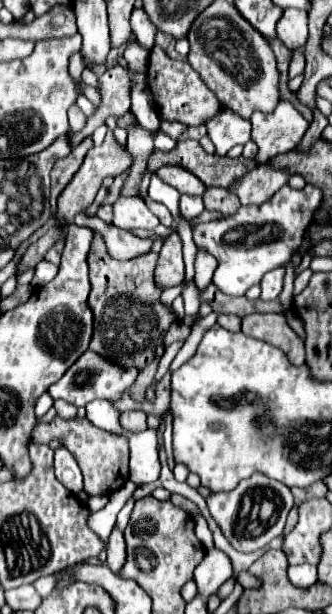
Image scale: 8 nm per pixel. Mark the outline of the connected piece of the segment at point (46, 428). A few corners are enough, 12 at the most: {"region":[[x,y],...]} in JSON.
{"region":[[84,419],[38,422],[30,439],[62,441],[88,495],[128,481],[128,437]]}

